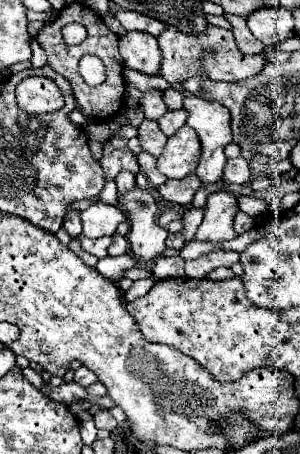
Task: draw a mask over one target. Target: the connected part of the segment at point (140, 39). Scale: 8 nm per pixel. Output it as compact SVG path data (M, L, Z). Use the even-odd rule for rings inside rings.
M128 31L120 37L120 55L128 69L136 69L148 75L156 75L160 67L158 41L144 31Z

